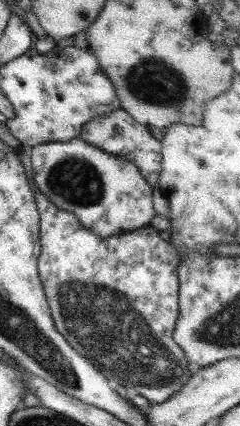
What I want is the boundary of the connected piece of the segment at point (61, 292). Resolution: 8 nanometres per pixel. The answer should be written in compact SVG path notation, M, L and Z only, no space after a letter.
M36 190L33 197L39 214L39 280L55 329L64 340L88 360L104 378L116 380L124 389L136 390L150 404L160 404L182 389L193 369L181 348L173 341L172 331L178 316L179 257L172 245L158 237L150 224L118 236L100 238L84 228L69 212L61 211Z

